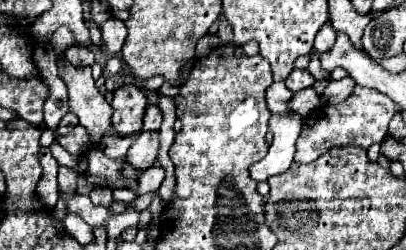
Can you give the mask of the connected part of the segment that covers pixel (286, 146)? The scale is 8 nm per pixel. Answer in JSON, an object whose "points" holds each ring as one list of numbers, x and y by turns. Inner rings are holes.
{"points":[[274,113,270,117,268,129,272,131,274,141,266,157,262,157,250,167,250,177,254,181,266,181,272,175,284,173,290,167,296,151,294,143,298,139,298,133,302,131,302,117,298,113,286,113,286,115]]}

